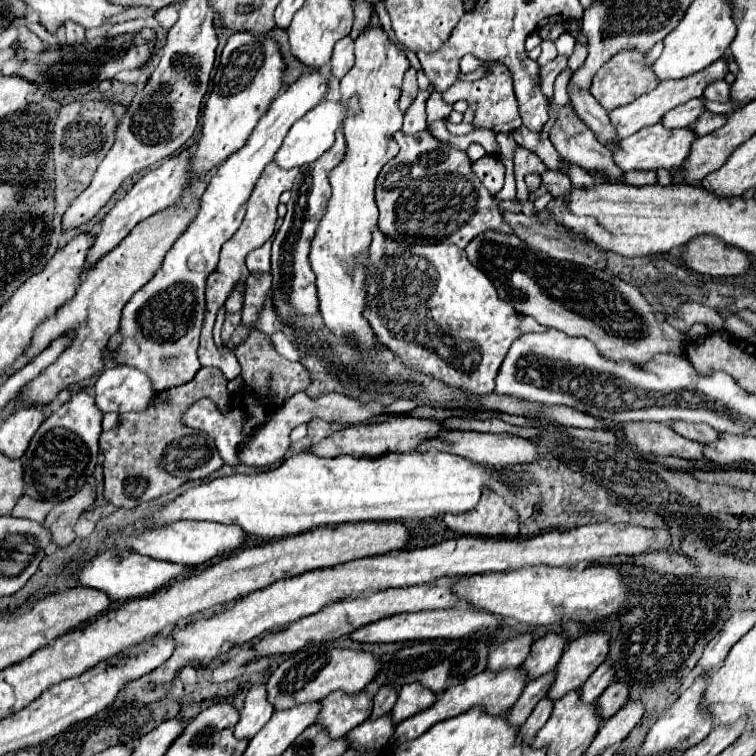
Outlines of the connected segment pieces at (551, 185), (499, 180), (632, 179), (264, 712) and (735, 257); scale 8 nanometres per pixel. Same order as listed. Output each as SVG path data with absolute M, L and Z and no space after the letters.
M548 169L541 176L542 183L548 186L550 193L555 197L559 195L568 195L572 184L570 178L560 171Z
M486 154L478 162L472 164L474 174L480 178L480 182L488 188L490 194L496 194L504 186L504 164L494 154Z
M630 170L624 172L624 182L632 186L646 186L646 184L658 184L656 172L644 172L644 170Z
M254 686L250 688L244 708L240 710L240 720L234 728L234 736L240 740L252 740L260 728L272 718L274 708L266 700L266 688Z
M698 236L696 240L690 240L682 258L690 270L710 276L742 276L752 266L752 260L744 250L728 246L714 236Z

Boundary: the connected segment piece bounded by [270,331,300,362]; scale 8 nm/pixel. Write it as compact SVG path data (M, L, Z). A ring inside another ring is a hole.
M281 331L275 332L270 335L270 342L274 344L276 351L293 362L298 362L300 360L300 350L294 342L290 342L284 333Z

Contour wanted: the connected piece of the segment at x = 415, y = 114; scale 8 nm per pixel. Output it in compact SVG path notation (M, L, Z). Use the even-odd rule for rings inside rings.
M420 92L414 100L414 106L404 114L404 134L414 134L426 128L426 112L424 112L424 102L426 102L426 92Z

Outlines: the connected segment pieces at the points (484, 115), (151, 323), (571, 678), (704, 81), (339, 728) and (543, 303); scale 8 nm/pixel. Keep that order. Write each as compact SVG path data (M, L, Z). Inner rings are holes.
M488 62L488 70L480 80L474 80L474 82L458 80L442 94L442 98L448 104L466 100L468 106L476 106L472 124L477 128L491 129L495 133L509 133L515 131L522 124L520 112L518 112L518 102L516 102L516 96L512 90L512 76L510 76L508 68L498 62Z
M310 70L304 72L270 104L248 142L236 154L226 158L210 176L196 220L188 224L186 232L166 254L156 276L144 288L140 288L122 310L120 332L124 340L116 348L116 360L146 372L152 378L152 384L156 384L158 392L186 384L200 370L196 350L204 322L204 280L208 272L216 268L222 244L240 228L246 214L246 202L256 186L256 180L274 160L292 124L326 98L328 86L330 80L322 76L320 70ZM166 358L174 358L174 362L166 364Z
M584 634L576 640L572 640L558 666L556 666L556 678L552 682L552 686L548 688L548 700L556 702L560 700L564 694L576 690L580 684L584 684L584 680L606 660L608 654L608 642L610 636L608 634Z
M724 56L724 58L716 60L714 64L710 64L708 68L704 68L704 70L692 74L692 76L678 78L678 80L662 80L656 90L652 90L652 92L636 98L634 102L630 102L630 104L626 104L626 106L620 106L620 108L612 110L608 116L610 116L610 120L612 120L612 124L614 124L616 132L618 132L618 138L626 138L626 136L638 132L640 128L658 124L660 118L662 118L668 110L672 110L672 108L676 108L676 106L680 106L680 104L684 104L684 102L688 102L688 100L692 100L692 98L700 98L708 84L712 84L712 82L716 82L716 80L722 80L722 78L726 76L726 72L728 72L728 70L726 70L726 64L728 64L728 60L726 60L726 56Z
M332 692L324 700L320 700L320 714L318 714L314 724L322 726L330 734L330 738L336 740L336 738L342 738L354 726L362 724L368 718L370 710L372 710L372 696L368 692L358 692L358 694L352 694L352 696L348 696L344 692Z
M494 230L478 234L466 246L466 254L470 264L494 282L500 298L512 300L516 312L534 316L540 324L562 330L568 336L588 338L600 356L612 362L646 364L662 352L680 354L686 344L684 334L670 326L666 316L648 304L636 286L620 278L568 260L550 260L540 250L534 254L524 242L520 250L516 236Z

